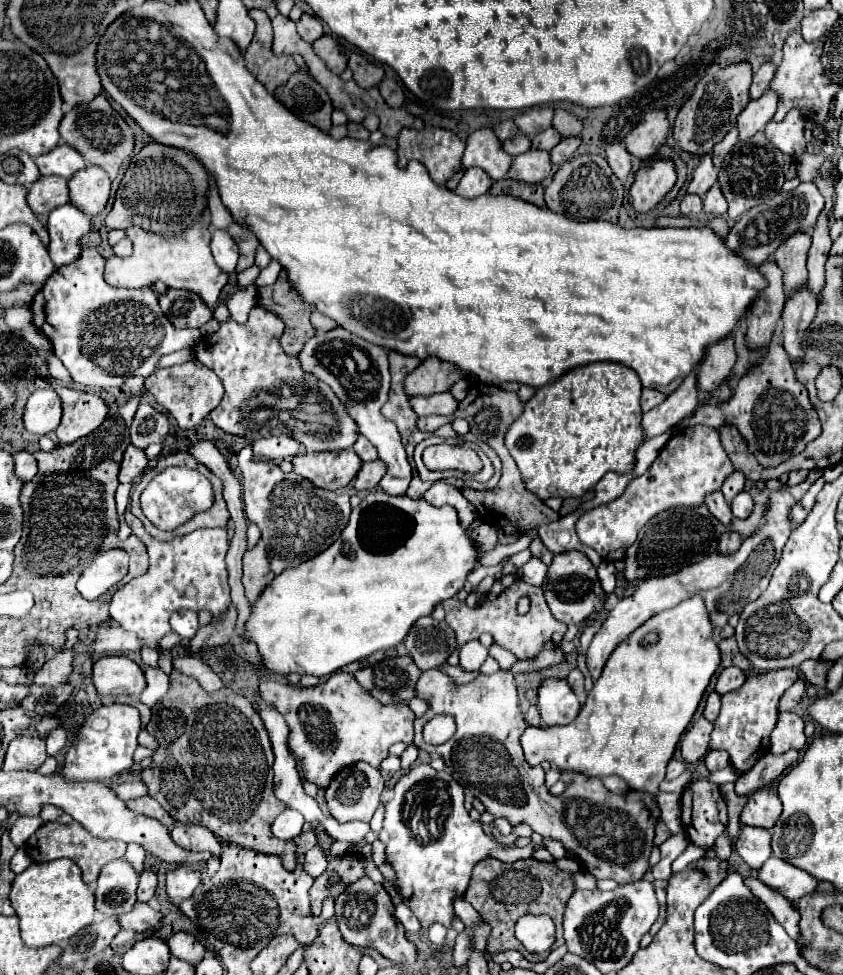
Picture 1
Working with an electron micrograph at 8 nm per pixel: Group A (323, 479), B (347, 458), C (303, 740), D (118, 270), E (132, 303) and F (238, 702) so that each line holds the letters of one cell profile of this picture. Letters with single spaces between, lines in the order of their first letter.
A B
C
D
E
F

